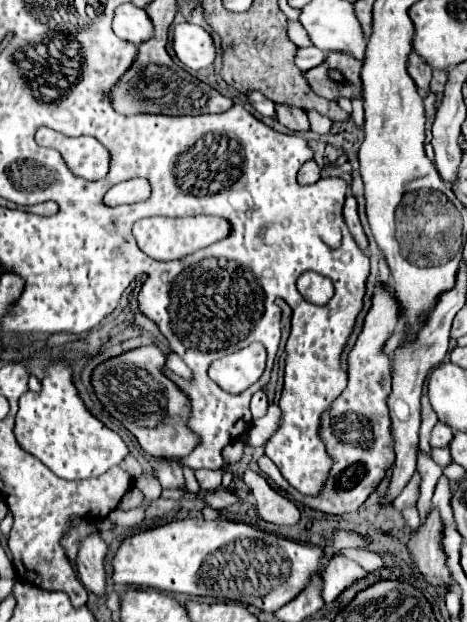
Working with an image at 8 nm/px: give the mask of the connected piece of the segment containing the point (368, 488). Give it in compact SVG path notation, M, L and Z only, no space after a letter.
M376 285L372 307L364 321L364 329L348 355L348 377L350 377L348 387L334 401L334 405L326 409L326 413L322 413L320 417L320 437L334 461L334 467L330 469L330 477L326 477L328 481L322 487L322 493L318 493L318 497L298 493L288 485L288 481L282 477L282 473L270 458L265 454L260 457L258 461L260 471L266 477L270 477L282 491L292 495L296 501L332 515L356 511L382 481L386 469L394 465L390 417L386 407L386 399L390 395L390 359L382 353L382 345L394 331L398 319L400 319L398 303L394 301L394 297L388 293L386 287Z

